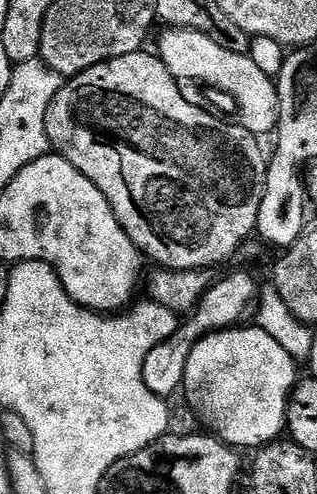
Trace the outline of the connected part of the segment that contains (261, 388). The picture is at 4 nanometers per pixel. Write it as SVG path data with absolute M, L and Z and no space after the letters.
M240 325L230 331L215 331L196 343L185 365L182 390L206 430L228 447L258 449L276 442L287 425L287 401L297 384L296 360L258 325Z

